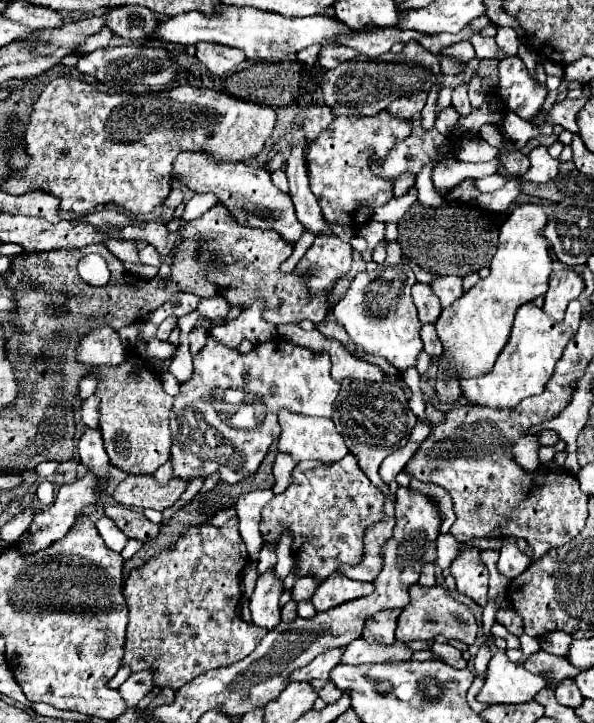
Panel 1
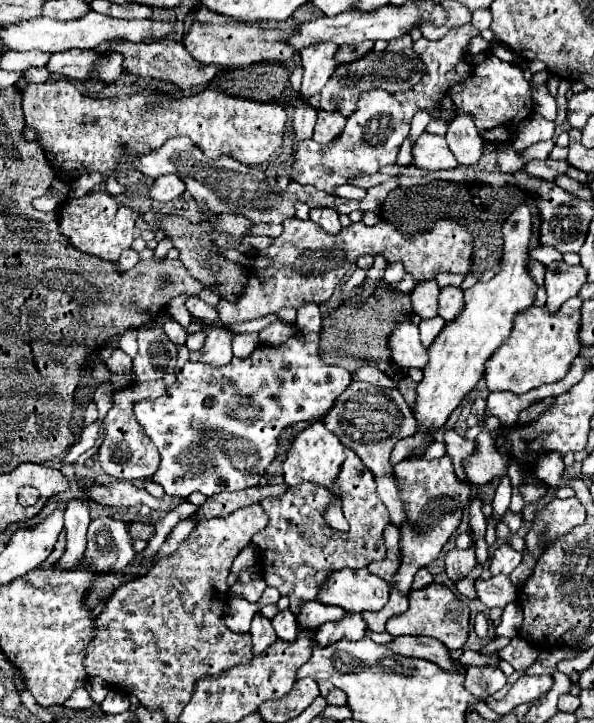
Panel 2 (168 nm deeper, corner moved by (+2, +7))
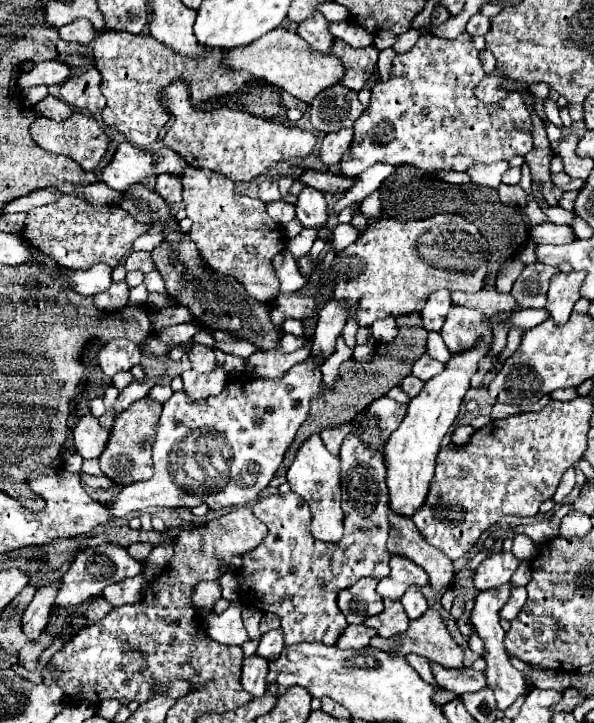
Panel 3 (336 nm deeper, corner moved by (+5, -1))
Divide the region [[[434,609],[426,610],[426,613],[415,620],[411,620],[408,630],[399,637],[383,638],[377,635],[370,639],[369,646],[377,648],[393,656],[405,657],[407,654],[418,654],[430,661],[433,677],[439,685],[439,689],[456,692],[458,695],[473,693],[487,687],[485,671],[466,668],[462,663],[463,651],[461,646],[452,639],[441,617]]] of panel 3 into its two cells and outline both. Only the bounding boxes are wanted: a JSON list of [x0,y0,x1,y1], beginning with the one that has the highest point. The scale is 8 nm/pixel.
[[369,608,463,668],[430,663,487,695]]

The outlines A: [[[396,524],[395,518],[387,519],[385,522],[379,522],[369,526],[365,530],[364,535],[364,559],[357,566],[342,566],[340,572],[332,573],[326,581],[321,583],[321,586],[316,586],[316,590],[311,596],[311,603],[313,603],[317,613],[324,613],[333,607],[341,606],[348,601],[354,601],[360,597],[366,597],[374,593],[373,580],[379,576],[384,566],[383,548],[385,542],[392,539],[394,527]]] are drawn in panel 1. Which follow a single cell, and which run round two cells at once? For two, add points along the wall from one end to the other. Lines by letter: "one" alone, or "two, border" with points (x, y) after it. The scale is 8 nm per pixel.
A: two, border (340, 572), (351, 579), (372, 582)

